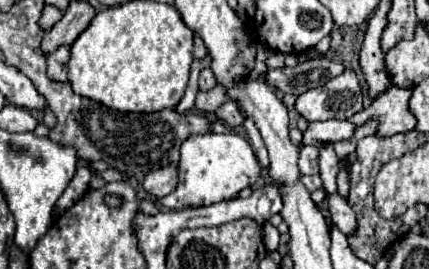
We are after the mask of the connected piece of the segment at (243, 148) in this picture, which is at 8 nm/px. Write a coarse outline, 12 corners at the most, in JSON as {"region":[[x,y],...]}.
{"region":[[238,133],[188,137],[166,209],[236,199],[262,167]]}

